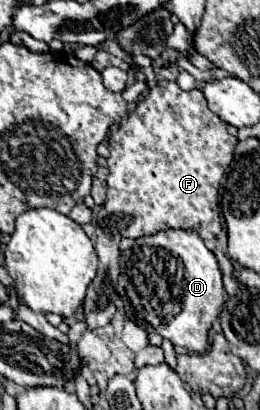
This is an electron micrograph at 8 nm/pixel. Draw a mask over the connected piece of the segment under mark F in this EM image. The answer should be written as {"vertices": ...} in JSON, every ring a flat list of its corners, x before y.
{"vertices":[[159,81,149,95,137,105,137,109,121,121,117,131,109,135,109,177,107,177,107,201,97,213,97,241,95,251,99,255,99,271,87,287,83,303,85,321,89,329,107,325,115,315,115,303,109,297,115,293,113,285,119,277,119,241,123,237,145,237,165,229,191,229,201,239,215,239,221,233,219,217,219,179,233,161,237,137,227,133,227,125,207,107,205,95,199,89,183,91,175,81]]}

